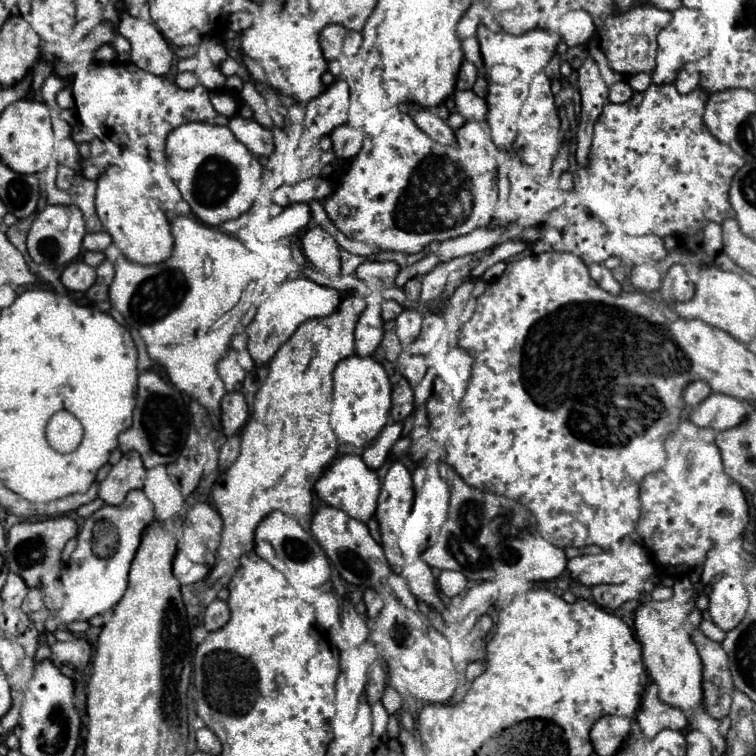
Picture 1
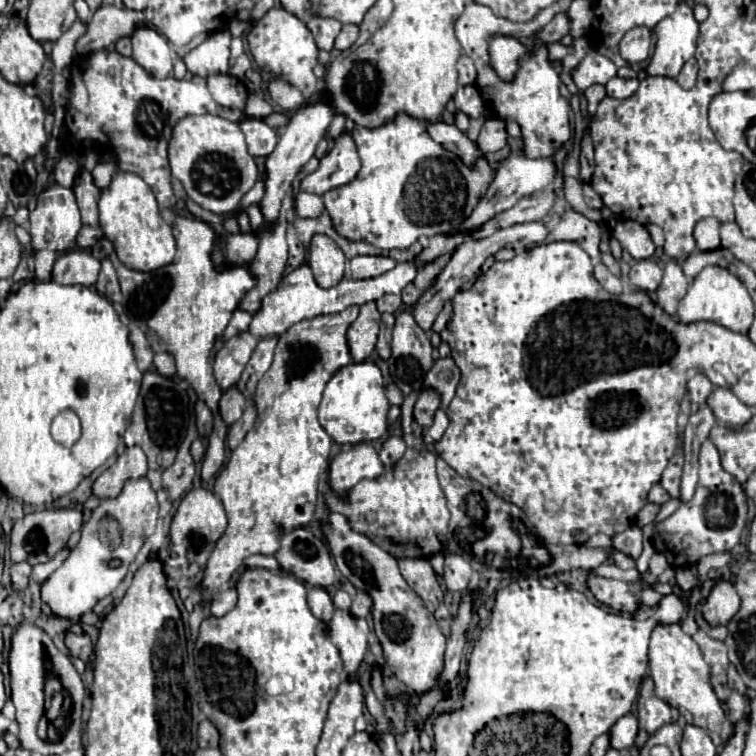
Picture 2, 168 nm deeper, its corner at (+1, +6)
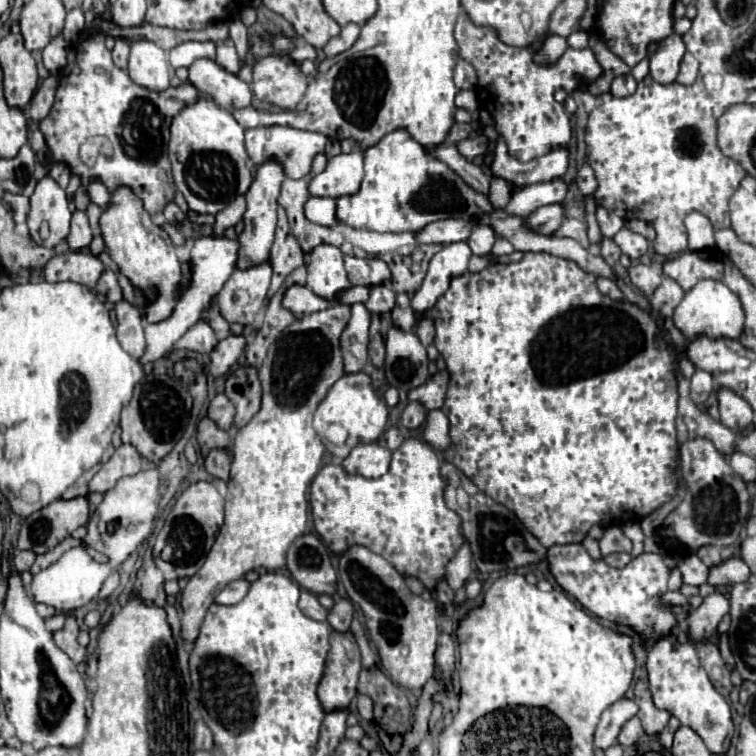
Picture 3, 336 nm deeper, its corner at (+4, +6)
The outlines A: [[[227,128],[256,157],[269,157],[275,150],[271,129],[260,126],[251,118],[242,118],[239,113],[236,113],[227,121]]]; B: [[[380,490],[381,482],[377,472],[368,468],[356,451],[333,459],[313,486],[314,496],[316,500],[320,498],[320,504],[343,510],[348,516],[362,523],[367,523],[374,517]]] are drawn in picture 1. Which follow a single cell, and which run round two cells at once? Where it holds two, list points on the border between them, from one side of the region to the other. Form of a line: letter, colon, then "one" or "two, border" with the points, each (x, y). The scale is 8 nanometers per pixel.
A: one
B: one

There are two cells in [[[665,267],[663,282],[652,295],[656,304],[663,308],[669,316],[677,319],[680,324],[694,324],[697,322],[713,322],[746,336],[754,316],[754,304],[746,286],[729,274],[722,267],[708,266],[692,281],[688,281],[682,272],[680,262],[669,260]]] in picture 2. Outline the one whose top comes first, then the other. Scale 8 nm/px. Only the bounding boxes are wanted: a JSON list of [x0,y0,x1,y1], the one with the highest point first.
[[652,260,689,319],[676,266,754,336]]

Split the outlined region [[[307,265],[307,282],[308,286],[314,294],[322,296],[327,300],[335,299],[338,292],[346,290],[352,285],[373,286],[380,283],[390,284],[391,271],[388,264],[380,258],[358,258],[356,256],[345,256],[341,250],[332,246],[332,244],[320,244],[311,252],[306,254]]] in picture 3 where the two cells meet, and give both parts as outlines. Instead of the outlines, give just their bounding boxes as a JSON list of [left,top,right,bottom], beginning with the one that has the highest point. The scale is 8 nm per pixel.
[[305,244,353,299],[345,256,391,286]]

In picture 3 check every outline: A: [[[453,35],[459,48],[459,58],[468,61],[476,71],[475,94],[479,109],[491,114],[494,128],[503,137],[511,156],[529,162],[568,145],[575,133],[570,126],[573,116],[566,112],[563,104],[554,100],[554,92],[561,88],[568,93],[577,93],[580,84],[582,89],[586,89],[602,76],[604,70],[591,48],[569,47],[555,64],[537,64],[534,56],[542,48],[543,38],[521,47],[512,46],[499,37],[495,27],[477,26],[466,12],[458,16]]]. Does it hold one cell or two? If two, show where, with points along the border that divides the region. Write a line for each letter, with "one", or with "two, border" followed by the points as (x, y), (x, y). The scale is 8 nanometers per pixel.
A: one

